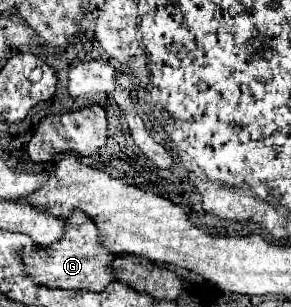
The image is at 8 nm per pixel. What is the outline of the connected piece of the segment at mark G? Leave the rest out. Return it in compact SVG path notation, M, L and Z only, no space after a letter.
M73 211L73 215L67 219L67 233L61 237L61 241L47 247L51 253L47 259L41 259L37 253L25 259L25 271L35 279L35 283L45 287L63 287L63 289L89 289L89 291L103 291L113 277L113 259L115 255L111 251L105 251L105 245L99 239L97 225L83 213Z

